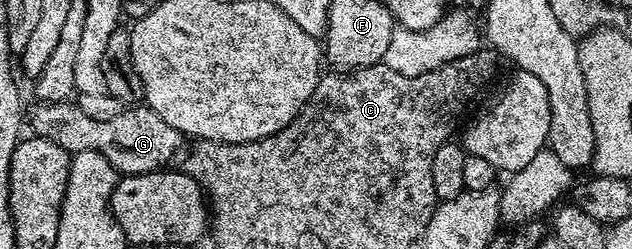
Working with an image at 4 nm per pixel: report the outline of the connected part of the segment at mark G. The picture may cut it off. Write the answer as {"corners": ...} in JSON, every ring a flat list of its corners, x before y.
{"corners":[[73,100,43,101,35,104,35,109,28,113,28,125,31,125,33,136,43,137,73,155,80,151,96,151,108,159,108,163,119,174,157,173,178,153,184,142,183,134,176,131,156,111,145,104,138,103,133,107,123,108,120,115,112,119,92,119,84,115]]}

